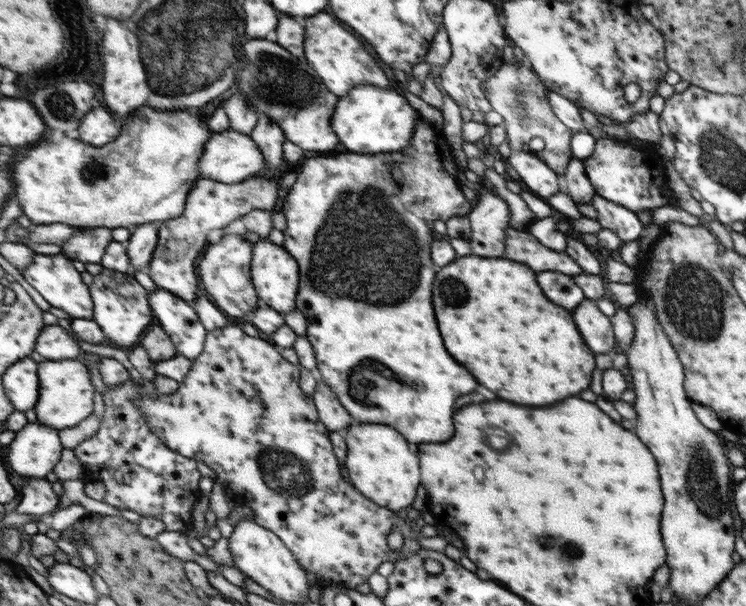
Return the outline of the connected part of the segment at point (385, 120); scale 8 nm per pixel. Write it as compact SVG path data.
M357 85L337 99L331 120L333 132L340 141L339 150L372 155L392 153L409 146L409 139L416 130L417 112L397 94L397 90Z

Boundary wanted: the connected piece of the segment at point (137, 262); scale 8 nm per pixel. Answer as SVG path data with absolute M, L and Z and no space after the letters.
M143 224L132 232L135 234L128 239L127 250L131 256L132 271L139 272L139 270L149 267L153 260L159 244L158 230L155 230L151 224Z

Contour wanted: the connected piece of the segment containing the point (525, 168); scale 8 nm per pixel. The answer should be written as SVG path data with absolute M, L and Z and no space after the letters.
M511 151L506 158L509 164L519 175L518 183L527 192L534 193L544 200L558 192L557 174L545 166L533 153Z

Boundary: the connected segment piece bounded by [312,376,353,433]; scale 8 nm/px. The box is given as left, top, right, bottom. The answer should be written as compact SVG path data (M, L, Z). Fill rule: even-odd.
M316 376L316 385L312 400L317 407L319 420L329 429L329 432L342 433L353 422L352 416L337 400L333 390L321 382L321 376Z

